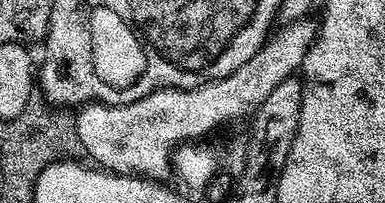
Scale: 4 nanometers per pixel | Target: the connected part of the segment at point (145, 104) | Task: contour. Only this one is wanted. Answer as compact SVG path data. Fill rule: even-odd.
M296 18L294 22L286 23L282 28L263 43L261 49L250 58L237 72L225 76L220 82L206 82L196 90L154 90L149 96L124 106L104 106L101 102L93 102L82 107L80 114L74 115L75 131L83 145L83 153L92 163L112 174L125 174L150 178L152 180L167 180L173 174L173 155L181 144L194 143L203 140L206 134L214 132L218 126L226 122L235 122L238 118L246 119L281 84L281 80L292 77L302 67L303 58L308 48L315 41L316 27L310 26L307 18Z

